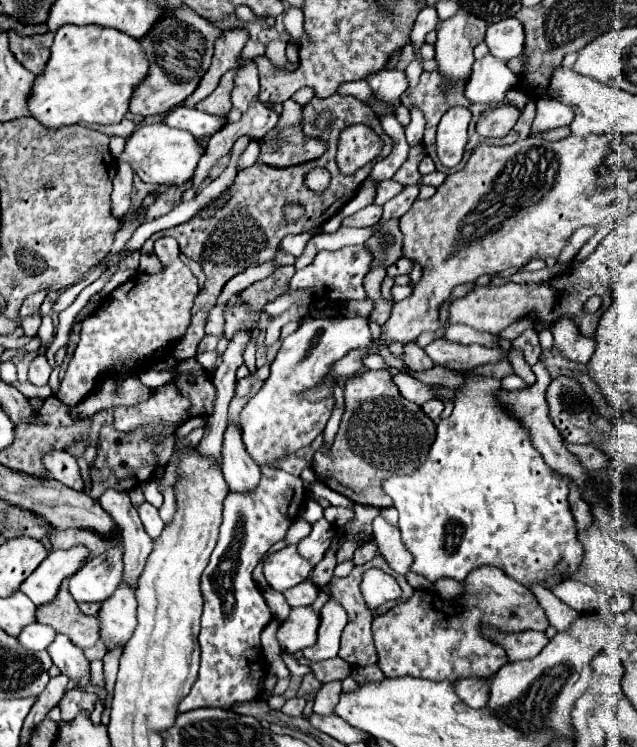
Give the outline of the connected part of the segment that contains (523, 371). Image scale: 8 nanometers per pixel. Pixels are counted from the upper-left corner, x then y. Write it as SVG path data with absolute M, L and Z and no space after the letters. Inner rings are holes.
M510 349L510 362L513 365L514 373L520 376L531 387L536 382L536 376L532 371L531 366L524 360L521 352Z

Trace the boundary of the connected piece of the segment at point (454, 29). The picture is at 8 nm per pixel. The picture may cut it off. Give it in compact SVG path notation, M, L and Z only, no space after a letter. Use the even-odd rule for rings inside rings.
M458 8L452 18L444 20L436 40L438 72L448 80L468 78L474 64L472 48L484 40L484 32L486 22L464 12L464 8Z

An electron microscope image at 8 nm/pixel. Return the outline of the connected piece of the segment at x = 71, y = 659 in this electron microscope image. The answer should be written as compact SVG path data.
M58 634L56 640L48 648L48 654L52 656L54 666L58 666L58 670L64 676L68 676L70 680L76 680L76 688L80 688L82 692L96 694L96 700L102 702L102 706L106 708L108 690L106 690L106 686L92 684L90 662L86 660L86 656L84 656L84 652L80 648L76 648L66 636Z

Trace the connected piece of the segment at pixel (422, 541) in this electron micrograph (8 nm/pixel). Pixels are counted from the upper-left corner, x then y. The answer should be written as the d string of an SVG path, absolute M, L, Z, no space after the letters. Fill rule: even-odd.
M466 376L466 382L456 398L454 404L454 412L450 418L442 420L438 424L438 432L436 432L436 440L432 442L432 448L428 452L428 460L416 468L412 474L406 476L390 476L388 480L384 480L382 490L394 500L394 508L400 512L400 532L402 532L402 544L406 546L406 550L412 554L412 570L418 576L428 578L430 582L436 582L440 578L454 578L460 584L466 580L466 576L480 566L496 566L500 570L504 570L504 574L508 574L510 578L514 578L516 582L520 582L522 586L526 586L528 590L534 584L542 584L548 586L550 578L562 578L566 580L568 576L572 576L580 562L582 562L582 544L578 542L578 530L576 530L576 522L574 516L570 512L568 506L568 492L570 492L570 476L558 474L556 470L550 470L548 464L544 462L544 458L540 456L540 452L532 446L528 430L514 418L510 416L498 402L496 402L496 392L500 390L500 380L490 378L490 376Z

